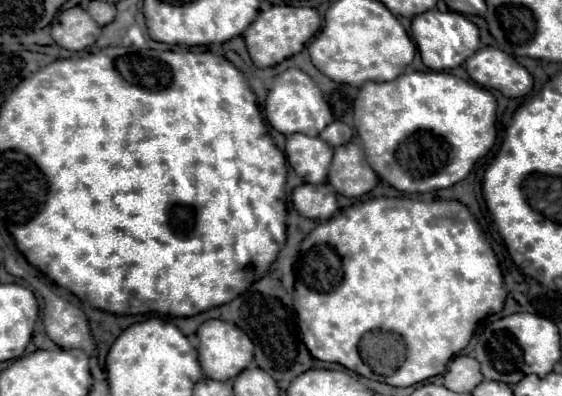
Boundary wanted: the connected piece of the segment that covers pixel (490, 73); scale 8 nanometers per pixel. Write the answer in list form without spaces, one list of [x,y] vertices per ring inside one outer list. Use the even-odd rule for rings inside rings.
[[[482,47],[466,61],[474,83],[496,89],[504,97],[524,97],[532,91],[532,75],[510,55],[496,47]]]

